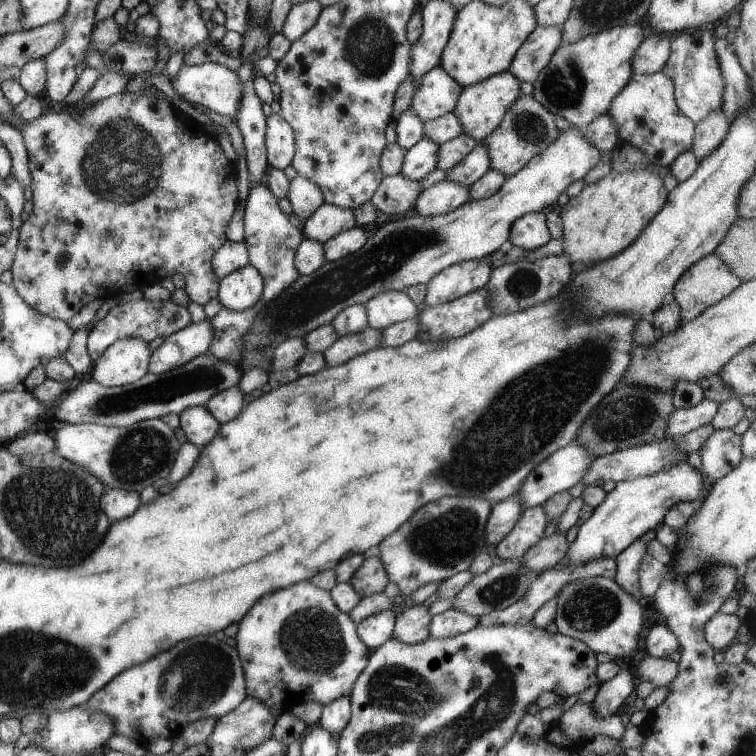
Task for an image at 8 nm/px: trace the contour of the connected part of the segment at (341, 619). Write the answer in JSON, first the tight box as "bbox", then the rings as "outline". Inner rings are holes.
{"bbox":[235,580,368,710],"outline":[[[304,580],[264,596],[266,598],[260,598],[260,602],[256,602],[254,608],[250,608],[250,612],[238,622],[235,637],[243,664],[247,696],[262,700],[269,708],[274,704],[283,704],[284,710],[292,710],[306,700],[314,700],[324,706],[340,696],[351,694],[356,679],[368,664],[368,647],[358,636],[357,624],[348,613],[336,606],[330,591]]]}

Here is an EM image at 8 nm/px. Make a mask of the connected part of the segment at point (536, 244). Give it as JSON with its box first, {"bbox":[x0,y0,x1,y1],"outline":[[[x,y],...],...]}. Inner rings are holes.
{"bbox":[508,212,552,251],"outline":[[[544,212],[526,214],[512,224],[508,240],[512,245],[527,251],[534,251],[552,239],[548,232]]]}

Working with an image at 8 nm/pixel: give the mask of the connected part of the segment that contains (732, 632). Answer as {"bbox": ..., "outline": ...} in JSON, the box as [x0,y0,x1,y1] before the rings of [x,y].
{"bbox":[704,612,746,652],"outline":[[[718,612],[706,622],[704,637],[714,650],[724,652],[737,640],[738,628],[744,622],[746,623],[746,620],[740,620],[736,614]]]}

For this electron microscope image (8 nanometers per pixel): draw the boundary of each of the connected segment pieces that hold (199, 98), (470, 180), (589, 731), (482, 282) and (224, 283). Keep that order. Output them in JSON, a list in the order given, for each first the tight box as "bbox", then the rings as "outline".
[{"bbox":[171,62,244,121],"outline":[[[216,62],[198,64],[198,66],[183,65],[171,83],[176,94],[191,102],[192,105],[201,104],[210,111],[228,116],[232,121],[235,120],[244,90],[242,90],[242,80],[233,70],[222,64],[216,64]]]},{"bbox":[446,142,490,186],"outline":[[[477,142],[470,154],[466,154],[463,162],[456,164],[446,174],[447,180],[452,180],[460,186],[472,186],[490,170],[490,154],[485,142]]]},{"bbox":[560,701,626,744],"outline":[[[579,701],[562,714],[560,728],[570,740],[576,740],[577,744],[586,744],[597,735],[620,740],[626,729],[617,715],[596,718],[592,702],[586,704]]]},{"bbox":[423,259,492,307],"outline":[[[467,259],[444,268],[430,278],[423,307],[451,302],[486,286],[491,278],[492,266],[488,259]]]},{"bbox":[217,264,264,312],"outline":[[[248,264],[220,279],[217,298],[227,310],[242,312],[257,304],[263,289],[264,278]]]}]

